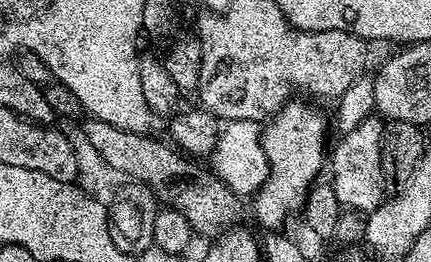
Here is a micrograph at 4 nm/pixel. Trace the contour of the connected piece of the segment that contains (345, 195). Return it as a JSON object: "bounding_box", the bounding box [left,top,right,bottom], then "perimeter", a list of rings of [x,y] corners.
{"bounding_box":[328,115,388,214],"perimeter":[[[368,115],[354,130],[341,137],[342,141],[335,146],[331,156],[329,153],[328,172],[330,168],[331,176],[329,179],[334,185],[336,198],[341,202],[343,209],[368,214],[379,208],[387,195],[388,185],[384,178],[384,170],[380,166],[383,131],[383,121],[377,115]]]}

